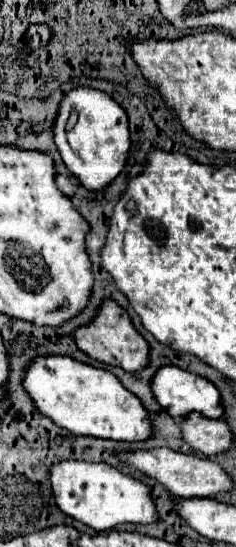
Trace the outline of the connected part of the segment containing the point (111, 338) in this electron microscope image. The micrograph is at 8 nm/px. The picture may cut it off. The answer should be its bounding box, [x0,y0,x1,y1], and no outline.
[75,300,149,372]

